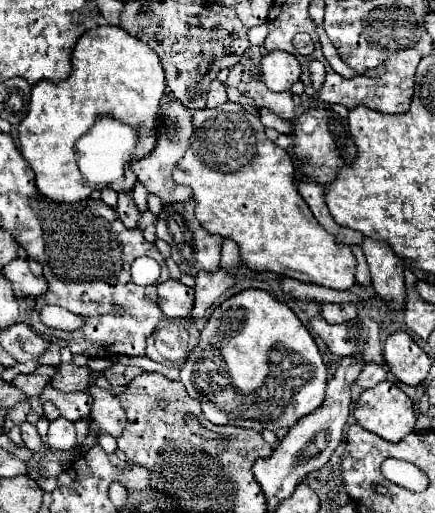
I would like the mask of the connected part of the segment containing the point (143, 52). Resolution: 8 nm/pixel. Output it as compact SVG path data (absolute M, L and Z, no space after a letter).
M108 23L84 33L72 53L70 77L58 83L38 81L32 87L28 115L18 127L20 153L36 175L40 195L54 203L74 203L90 197L92 187L78 171L74 145L102 115L128 123L138 133L136 157L148 155L154 149L158 103L164 93L166 81L160 59L142 39Z

